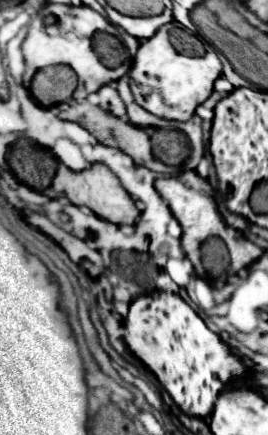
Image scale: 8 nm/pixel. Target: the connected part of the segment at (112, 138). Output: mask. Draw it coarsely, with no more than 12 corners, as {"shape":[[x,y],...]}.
{"shape":[[74,103],[60,119],[140,165],[152,159],[148,131],[98,105]]}

